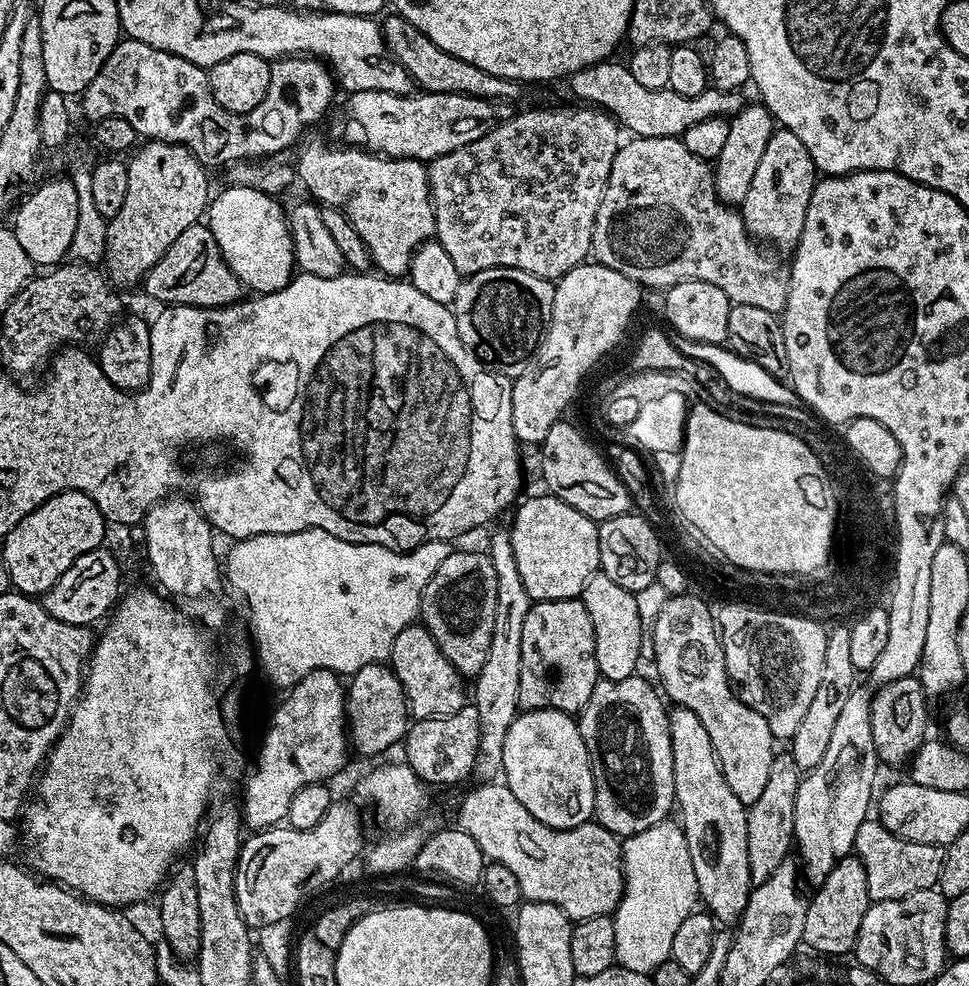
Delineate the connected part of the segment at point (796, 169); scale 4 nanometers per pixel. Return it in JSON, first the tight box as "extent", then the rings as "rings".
{"extent":[738,127,818,254],"rings":[[[777,127],[770,142],[766,142],[766,151],[754,170],[750,190],[746,190],[746,198],[738,206],[753,241],[763,242],[780,254],[791,253],[802,238],[806,210],[810,210],[810,194],[814,194],[817,179],[818,173],[810,158],[810,150],[802,146],[798,134],[789,128]]]}

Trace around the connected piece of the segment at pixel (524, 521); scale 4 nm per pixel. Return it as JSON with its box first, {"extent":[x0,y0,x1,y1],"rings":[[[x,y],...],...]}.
{"extent":[510,494,600,600],"rings":[[[543,494],[521,503],[515,509],[510,535],[514,546],[514,562],[518,562],[518,574],[522,574],[522,586],[531,600],[575,600],[583,593],[586,582],[600,568],[599,527],[597,521],[586,518],[574,506],[562,502],[557,496]]]}

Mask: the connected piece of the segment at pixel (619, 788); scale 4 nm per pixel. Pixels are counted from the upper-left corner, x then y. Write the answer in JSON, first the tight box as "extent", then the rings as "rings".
{"extent":[578,674,676,838],"rings":[[[640,674],[621,680],[601,678],[594,694],[590,694],[590,702],[578,714],[594,774],[595,823],[621,838],[650,830],[650,826],[669,819],[668,811],[673,811],[676,803],[669,709],[664,708],[661,693],[653,688]]]}

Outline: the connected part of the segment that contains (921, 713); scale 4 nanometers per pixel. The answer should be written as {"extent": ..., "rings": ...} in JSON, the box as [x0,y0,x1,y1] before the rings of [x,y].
{"extent":[870,675,929,765],"rings":[[[915,675],[898,678],[875,689],[870,706],[870,730],[874,736],[877,761],[901,765],[911,761],[926,739],[924,727],[928,724],[927,703],[929,701],[924,695],[924,687]]]}

